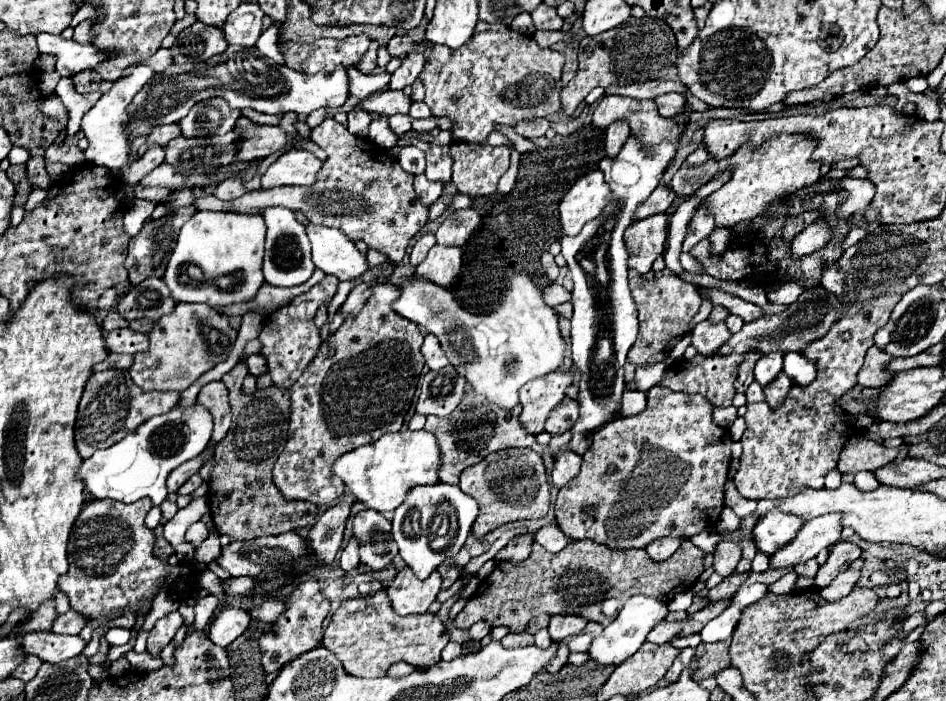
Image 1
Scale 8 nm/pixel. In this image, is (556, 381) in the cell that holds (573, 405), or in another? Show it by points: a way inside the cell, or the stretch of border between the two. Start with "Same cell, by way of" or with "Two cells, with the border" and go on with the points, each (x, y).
Two cells, with the border (544, 431), (545, 422), (549, 419), (549, 416), (552, 415), (553, 410), (555, 410), (555, 408), (560, 407), (561, 402), (567, 397)

